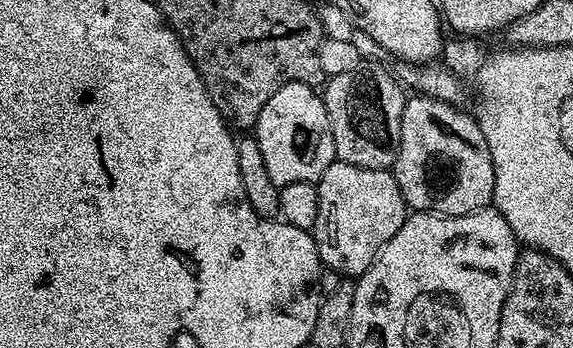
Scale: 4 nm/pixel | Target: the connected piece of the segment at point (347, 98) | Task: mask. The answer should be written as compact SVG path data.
M367 61L349 73L337 73L326 80L327 88L322 88L323 104L331 122L331 132L335 138L335 158L340 163L352 163L365 169L385 171L394 168L401 141L401 113L405 94L399 83L382 67L379 61Z

